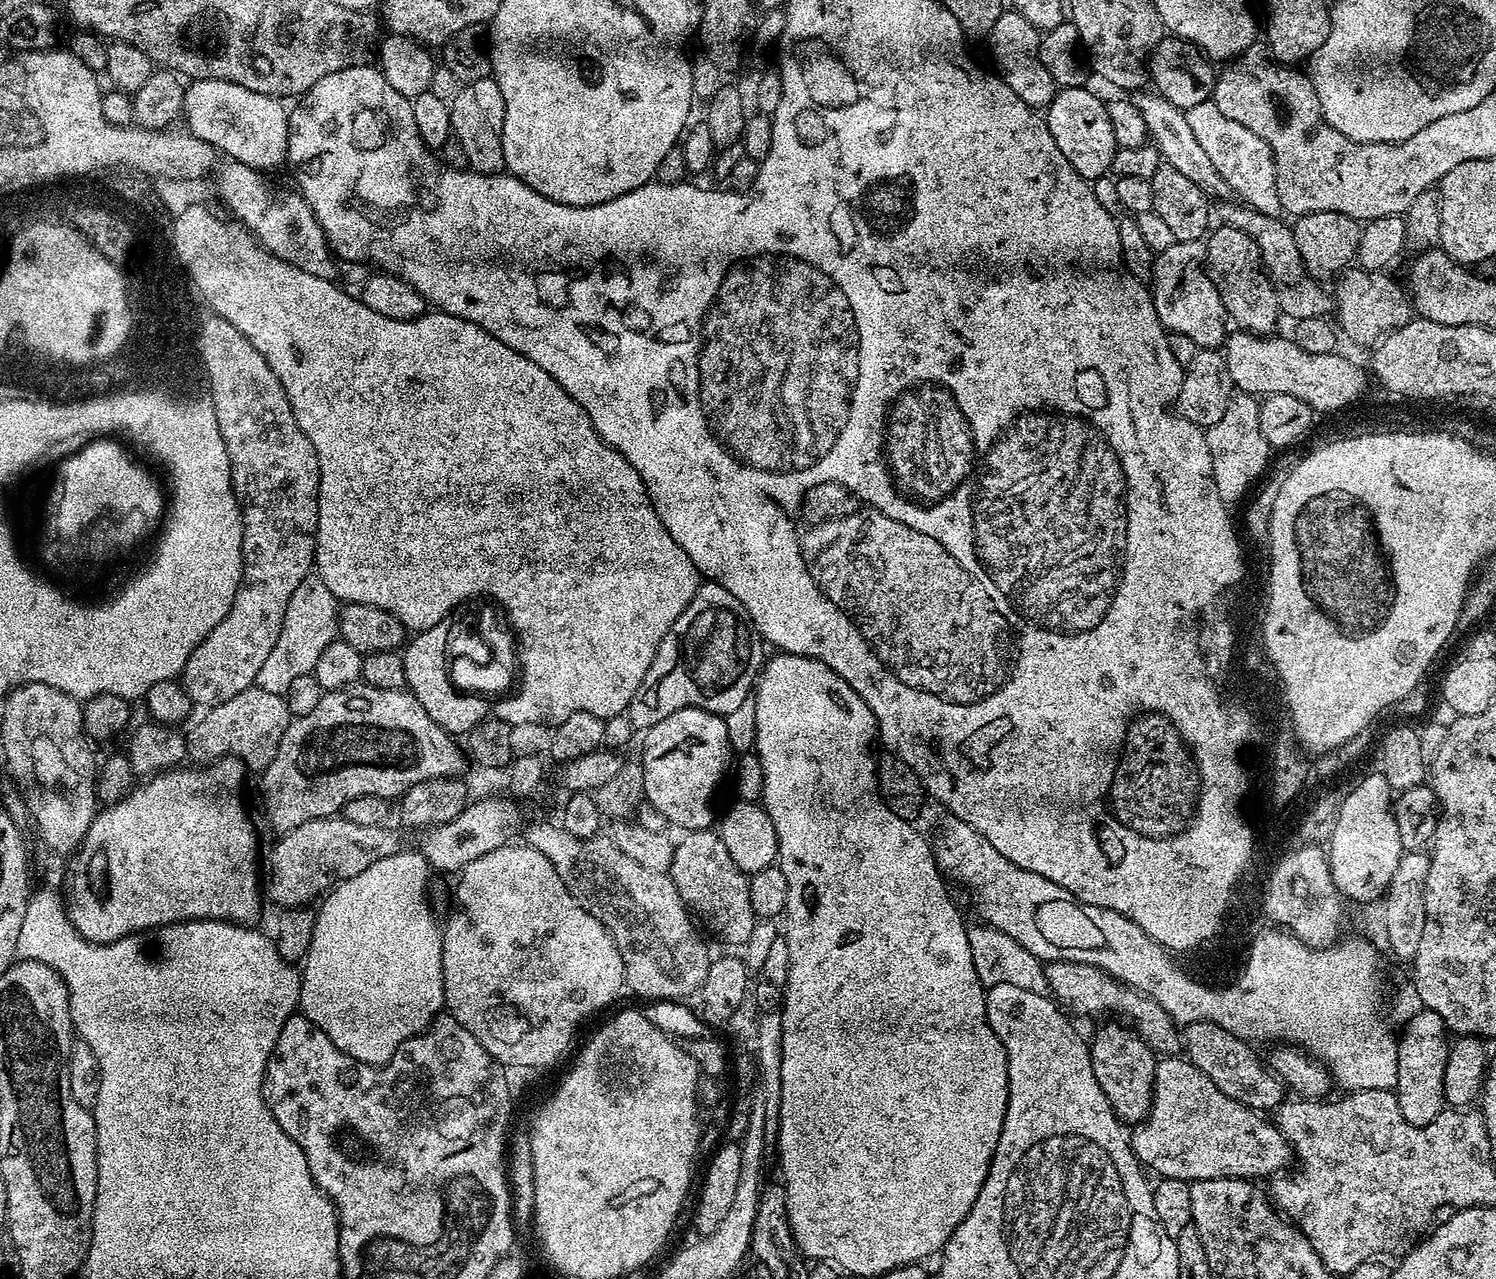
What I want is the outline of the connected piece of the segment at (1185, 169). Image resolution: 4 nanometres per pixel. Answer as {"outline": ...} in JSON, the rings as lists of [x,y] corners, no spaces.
{"outline":[[[1155,94],[1139,97],[1136,105],[1138,110],[1142,110],[1142,118],[1146,122],[1151,143],[1160,151],[1163,163],[1174,166],[1174,170],[1180,171],[1181,174],[1186,174],[1186,178],[1190,178],[1190,182],[1194,182],[1194,186],[1198,186],[1211,199],[1226,200],[1231,197],[1229,184],[1224,181],[1222,174],[1218,174],[1218,170],[1214,170],[1214,162],[1210,162],[1206,150],[1202,150],[1198,138],[1194,138],[1187,115],[1181,109]]]}

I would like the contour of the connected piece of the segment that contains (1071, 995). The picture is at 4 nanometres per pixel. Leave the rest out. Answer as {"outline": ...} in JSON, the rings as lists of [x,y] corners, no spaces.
{"outline":[[[1056,958],[1044,964],[1044,976],[1048,979],[1048,992],[1065,1009],[1073,1008],[1074,1011],[1081,1012],[1084,1016],[1104,1016],[1107,1012],[1124,1012],[1125,1018],[1123,1017],[1123,1019],[1132,1020],[1128,1021],[1131,1027],[1153,1052],[1172,1054],[1175,1053],[1172,1052],[1175,1048],[1177,1051],[1178,1025],[1175,1020],[1172,1020],[1170,1014],[1166,1014],[1166,1010],[1162,1010],[1162,1006],[1158,1006],[1158,1002],[1144,996],[1135,988],[1129,988],[1127,984],[1121,984],[1119,980],[1115,980],[1102,969],[1089,964],[1079,964]]]}

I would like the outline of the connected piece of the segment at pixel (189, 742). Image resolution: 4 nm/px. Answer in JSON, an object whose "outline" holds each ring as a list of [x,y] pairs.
{"outline":[[[259,686],[247,688],[242,694],[238,694],[230,702],[214,704],[207,709],[208,712],[196,724],[196,729],[186,736],[186,752],[189,757],[201,752],[204,758],[216,758],[221,754],[231,754],[249,769],[263,770],[272,765],[272,759],[278,754],[278,748],[282,742],[282,736],[286,734],[288,725],[294,719],[294,712],[288,709],[287,699],[278,694],[270,694],[270,690],[262,690]]]}

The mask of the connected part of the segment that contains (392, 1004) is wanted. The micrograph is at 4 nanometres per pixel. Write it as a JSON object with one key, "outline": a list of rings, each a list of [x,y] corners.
{"outline":[[[401,850],[394,856],[387,856],[384,860],[374,862],[369,868],[362,870],[362,874],[333,887],[323,897],[324,905],[316,912],[316,937],[307,955],[307,959],[312,960],[312,968],[308,968],[304,972],[304,992],[308,995],[306,1012],[312,1021],[332,1039],[334,1046],[344,1049],[352,1056],[361,1058],[377,1056],[380,1062],[387,1062],[395,1054],[397,1048],[402,1046],[402,1042],[423,1032],[437,1016],[441,1015],[442,1009],[445,1007],[444,970],[442,968],[444,937],[441,925],[436,925],[436,920],[432,917],[432,908],[428,905],[427,888],[430,865],[419,851],[416,852]]]}

